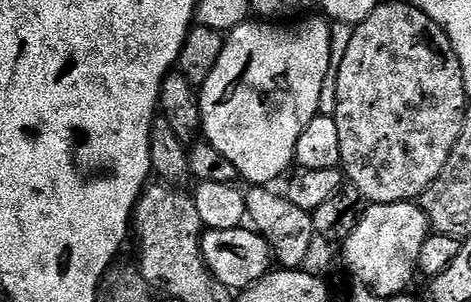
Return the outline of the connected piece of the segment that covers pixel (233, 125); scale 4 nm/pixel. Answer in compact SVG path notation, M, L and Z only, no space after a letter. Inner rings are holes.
M310 16L308 19L298 20L296 23L270 23L264 19L250 19L244 21L239 27L235 27L233 32L225 37L225 46L219 55L219 63L215 63L215 71L207 75L207 83L200 86L199 98L201 106L201 126L204 140L215 147L215 151L220 151L222 155L227 155L231 163L235 163L238 174L245 177L253 187L265 187L276 177L284 178L290 172L289 164L292 166L295 161L295 147L299 143L299 135L311 123L311 119L318 116L320 107L320 92L323 91L323 79L329 74L329 64L331 63L331 35L329 34L330 22L320 16Z

